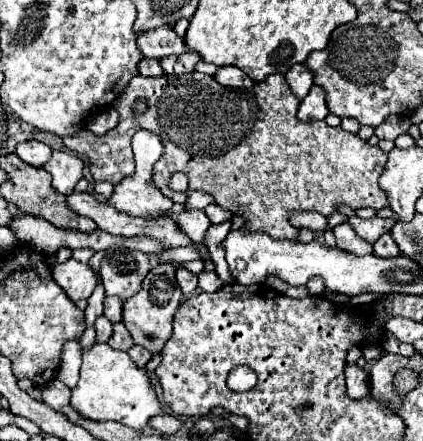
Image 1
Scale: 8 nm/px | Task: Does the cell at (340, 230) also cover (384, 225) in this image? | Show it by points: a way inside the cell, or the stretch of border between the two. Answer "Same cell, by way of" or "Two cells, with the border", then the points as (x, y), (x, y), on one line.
Two cells, with the border (347, 222), (363, 239), (365, 239), (365, 241), (374, 244)

